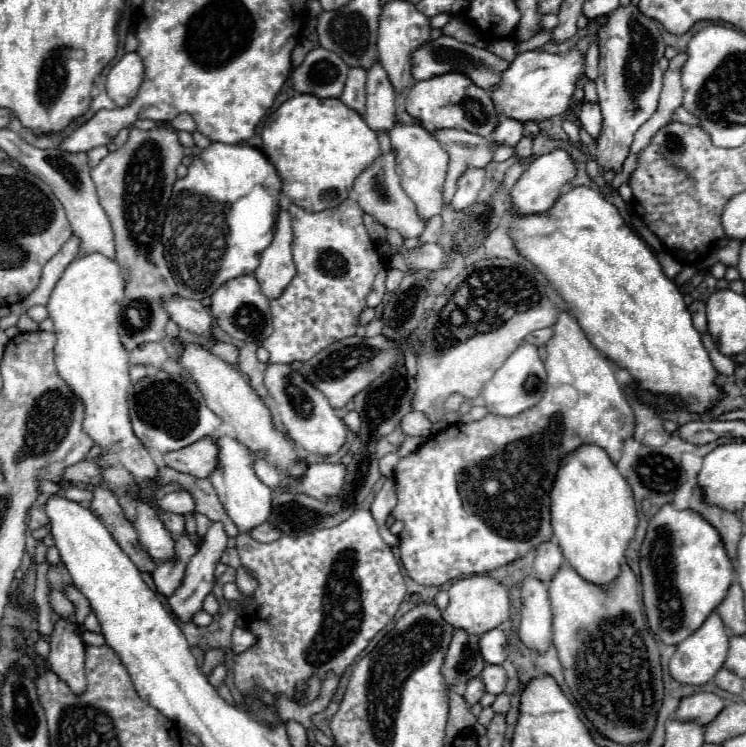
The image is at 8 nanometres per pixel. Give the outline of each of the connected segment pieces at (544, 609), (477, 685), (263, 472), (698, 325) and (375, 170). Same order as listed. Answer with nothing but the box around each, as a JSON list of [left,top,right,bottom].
[[518,576,552,654],[464,676,484,706],[254,458,280,490],[690,302,706,332],[354,152,426,236]]

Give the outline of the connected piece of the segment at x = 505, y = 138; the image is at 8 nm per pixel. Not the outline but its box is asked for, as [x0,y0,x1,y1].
[492,118,524,146]

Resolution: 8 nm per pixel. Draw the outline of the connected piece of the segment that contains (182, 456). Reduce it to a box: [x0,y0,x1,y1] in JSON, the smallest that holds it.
[164,436,218,478]

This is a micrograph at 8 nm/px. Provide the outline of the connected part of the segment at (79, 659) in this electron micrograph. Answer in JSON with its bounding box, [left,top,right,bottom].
[48,618,86,694]

